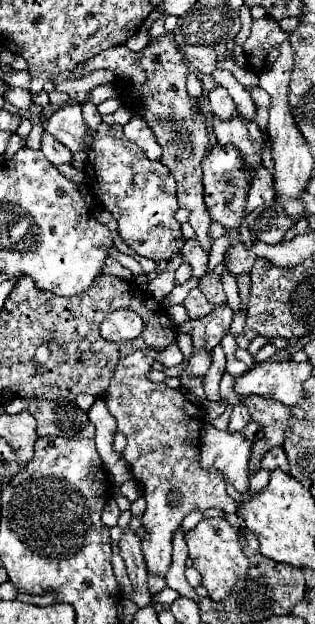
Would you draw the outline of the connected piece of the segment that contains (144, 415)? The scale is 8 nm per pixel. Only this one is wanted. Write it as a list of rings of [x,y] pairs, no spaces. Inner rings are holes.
[[[152,348],[136,350],[124,358],[120,358],[116,372],[108,384],[108,390],[104,392],[104,402],[110,410],[110,414],[116,418],[116,430],[122,432],[128,440],[122,456],[130,464],[132,476],[136,482],[144,488],[146,498],[146,512],[142,516],[142,526],[146,528],[146,536],[142,538],[142,554],[146,560],[146,566],[150,572],[166,574],[170,562],[172,562],[172,536],[184,516],[188,516],[192,510],[208,510],[208,508],[220,508],[224,512],[236,512],[236,502],[226,494],[224,488],[224,476],[220,470],[204,470],[200,466],[200,432],[204,426],[204,410],[190,402],[180,390],[168,388],[166,384],[156,384],[148,378],[152,372],[152,364],[156,362],[158,352]]]

